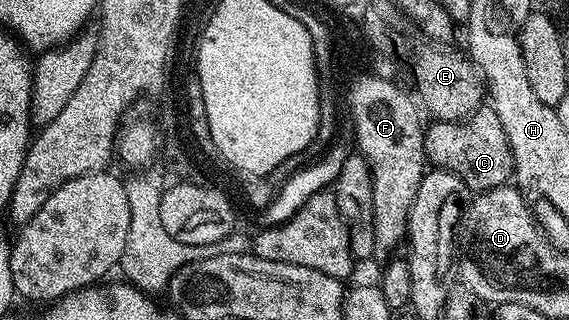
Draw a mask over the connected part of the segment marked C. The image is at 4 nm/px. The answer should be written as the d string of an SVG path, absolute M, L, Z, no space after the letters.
M482 106L463 120L433 120L425 129L425 158L434 169L456 174L473 194L504 188L514 179L511 146L492 106Z

